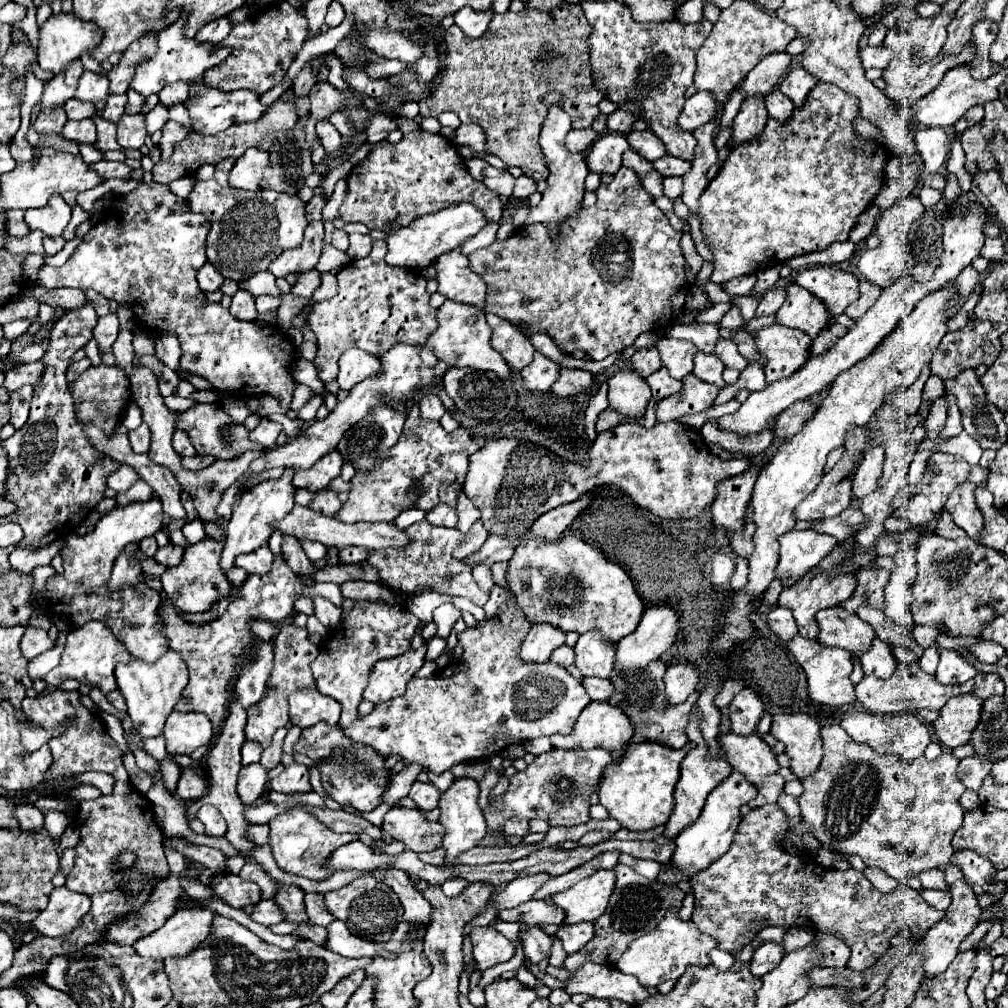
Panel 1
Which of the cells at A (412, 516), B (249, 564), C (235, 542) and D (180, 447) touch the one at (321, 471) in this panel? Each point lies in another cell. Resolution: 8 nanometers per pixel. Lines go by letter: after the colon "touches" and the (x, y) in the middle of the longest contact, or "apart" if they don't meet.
A: apart
B: apart
C: touches (292, 478)
D: apart

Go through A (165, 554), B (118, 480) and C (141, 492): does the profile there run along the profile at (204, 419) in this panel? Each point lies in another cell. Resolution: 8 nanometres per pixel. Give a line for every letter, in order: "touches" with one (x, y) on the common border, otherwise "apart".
A: apart
B: apart
C: apart

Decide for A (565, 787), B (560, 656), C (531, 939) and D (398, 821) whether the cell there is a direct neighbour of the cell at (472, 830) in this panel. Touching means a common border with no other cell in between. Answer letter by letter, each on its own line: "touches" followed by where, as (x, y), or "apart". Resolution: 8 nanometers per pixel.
A: touches (486, 825)
B: apart
C: apart
D: touches (444, 831)

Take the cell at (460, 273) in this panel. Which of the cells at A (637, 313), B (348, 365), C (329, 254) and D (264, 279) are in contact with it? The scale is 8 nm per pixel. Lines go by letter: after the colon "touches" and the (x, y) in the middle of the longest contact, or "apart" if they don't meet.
A: touches (482, 277)
B: apart
C: apart
D: apart

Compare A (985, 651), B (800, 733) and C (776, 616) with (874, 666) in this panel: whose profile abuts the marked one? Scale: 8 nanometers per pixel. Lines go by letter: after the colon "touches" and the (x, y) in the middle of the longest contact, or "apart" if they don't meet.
A: apart
B: apart
C: apart

